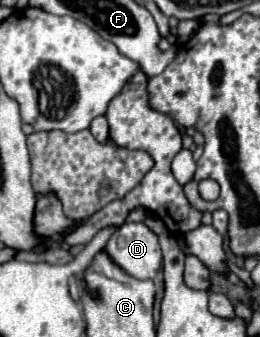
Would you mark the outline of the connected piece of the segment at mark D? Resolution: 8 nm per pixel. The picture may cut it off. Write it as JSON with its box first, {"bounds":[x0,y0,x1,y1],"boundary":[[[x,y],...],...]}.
{"bounds":[104,223,162,279],"boundary":[[[144,223],[120,225],[104,251],[108,251],[114,263],[136,279],[154,279],[162,269],[158,235]]]}

